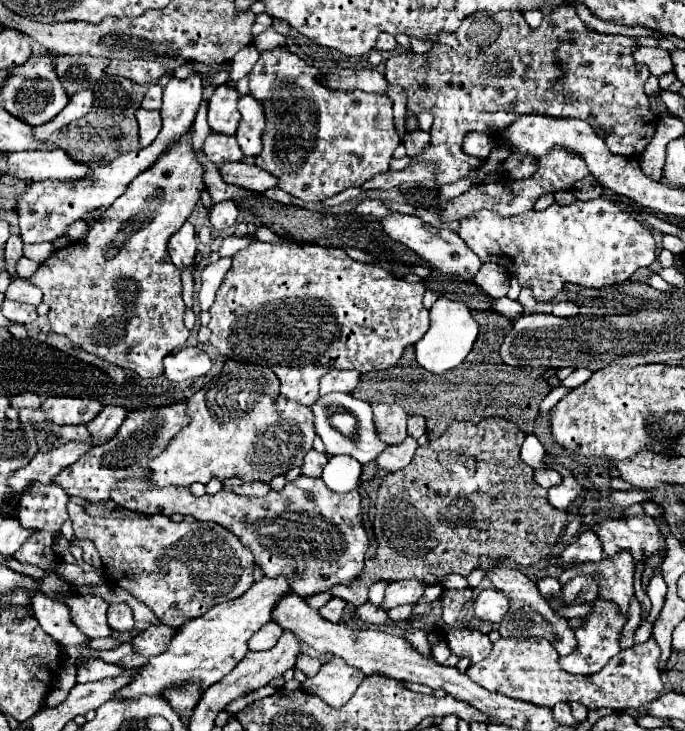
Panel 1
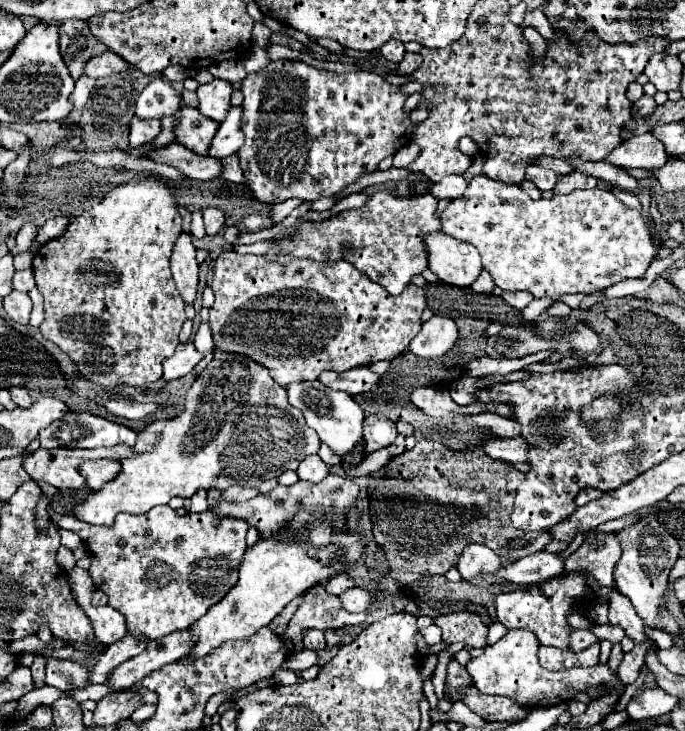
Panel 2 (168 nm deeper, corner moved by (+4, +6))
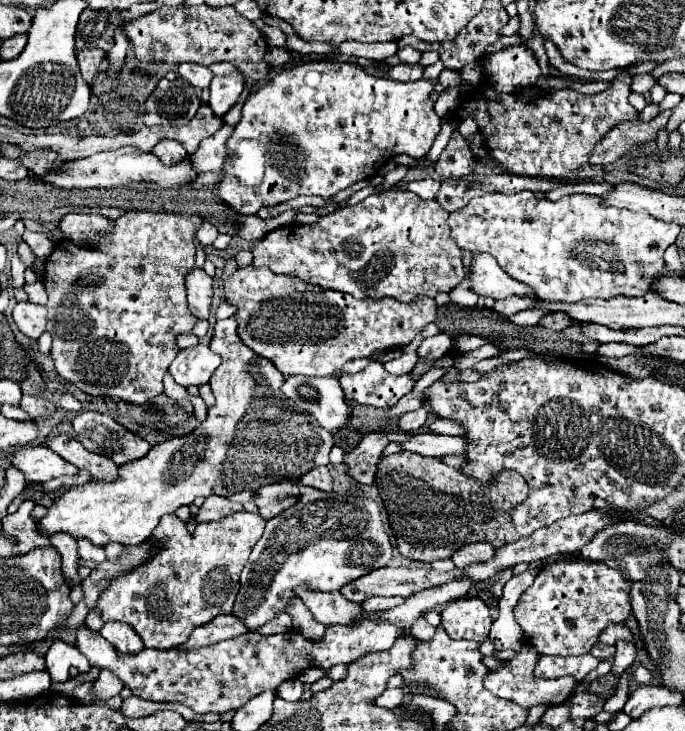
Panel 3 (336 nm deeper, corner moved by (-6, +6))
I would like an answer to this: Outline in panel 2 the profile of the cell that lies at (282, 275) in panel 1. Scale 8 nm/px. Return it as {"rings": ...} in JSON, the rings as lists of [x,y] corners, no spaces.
{"rings":[[[222,252],[214,264],[214,280],[212,280],[212,292],[216,296],[216,302],[214,306],[210,308],[210,328],[212,328],[212,336],[214,336],[214,342],[226,350],[226,352],[236,352],[240,356],[248,356],[260,364],[264,364],[268,370],[270,370],[270,376],[280,384],[280,386],[288,386],[288,382],[306,382],[306,380],[318,380],[320,372],[324,370],[333,370],[336,372],[344,372],[354,366],[370,366],[378,360],[394,360],[396,356],[400,356],[410,340],[418,334],[420,330],[420,316],[426,308],[426,298],[422,296],[420,288],[410,284],[406,288],[406,294],[400,294],[400,296],[392,296],[388,294],[380,284],[364,278],[364,274],[360,274],[352,264],[348,262],[336,262],[334,266],[320,266],[320,262],[308,262],[308,260],[300,260],[300,262],[290,262],[288,266],[282,266],[278,262],[266,262],[262,256],[240,256],[236,252]]]}

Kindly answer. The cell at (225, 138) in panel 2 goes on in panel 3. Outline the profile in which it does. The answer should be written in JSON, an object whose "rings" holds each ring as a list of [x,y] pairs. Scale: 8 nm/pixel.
{"rings":[[[224,124],[218,134],[206,138],[200,148],[190,156],[192,164],[196,166],[198,172],[220,172],[224,168],[224,162],[228,158],[228,150],[226,150],[226,142],[230,138],[230,134],[234,132],[234,126]]]}

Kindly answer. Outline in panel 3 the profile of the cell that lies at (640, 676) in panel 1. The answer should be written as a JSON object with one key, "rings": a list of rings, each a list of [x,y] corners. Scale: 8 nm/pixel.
{"rings":[[[522,644],[520,652],[510,658],[510,660],[504,660],[502,666],[498,666],[496,670],[490,670],[484,678],[484,686],[494,694],[494,696],[500,696],[500,698],[508,698],[508,700],[514,700],[516,704],[524,706],[524,708],[532,708],[532,706],[538,706],[538,704],[562,704],[570,698],[574,686],[578,684],[574,678],[570,676],[564,676],[564,678],[538,678],[534,674],[534,666],[538,662],[538,652],[534,650],[534,646],[528,646],[528,644]]]}

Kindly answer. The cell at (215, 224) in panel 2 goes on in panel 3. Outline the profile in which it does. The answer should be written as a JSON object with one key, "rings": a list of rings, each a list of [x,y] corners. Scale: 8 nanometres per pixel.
{"rings":[[[202,222],[202,226],[200,226],[200,230],[198,230],[196,238],[198,238],[198,242],[200,242],[200,244],[210,246],[210,244],[218,238],[218,228],[216,228],[214,224],[210,224],[210,222]]]}

